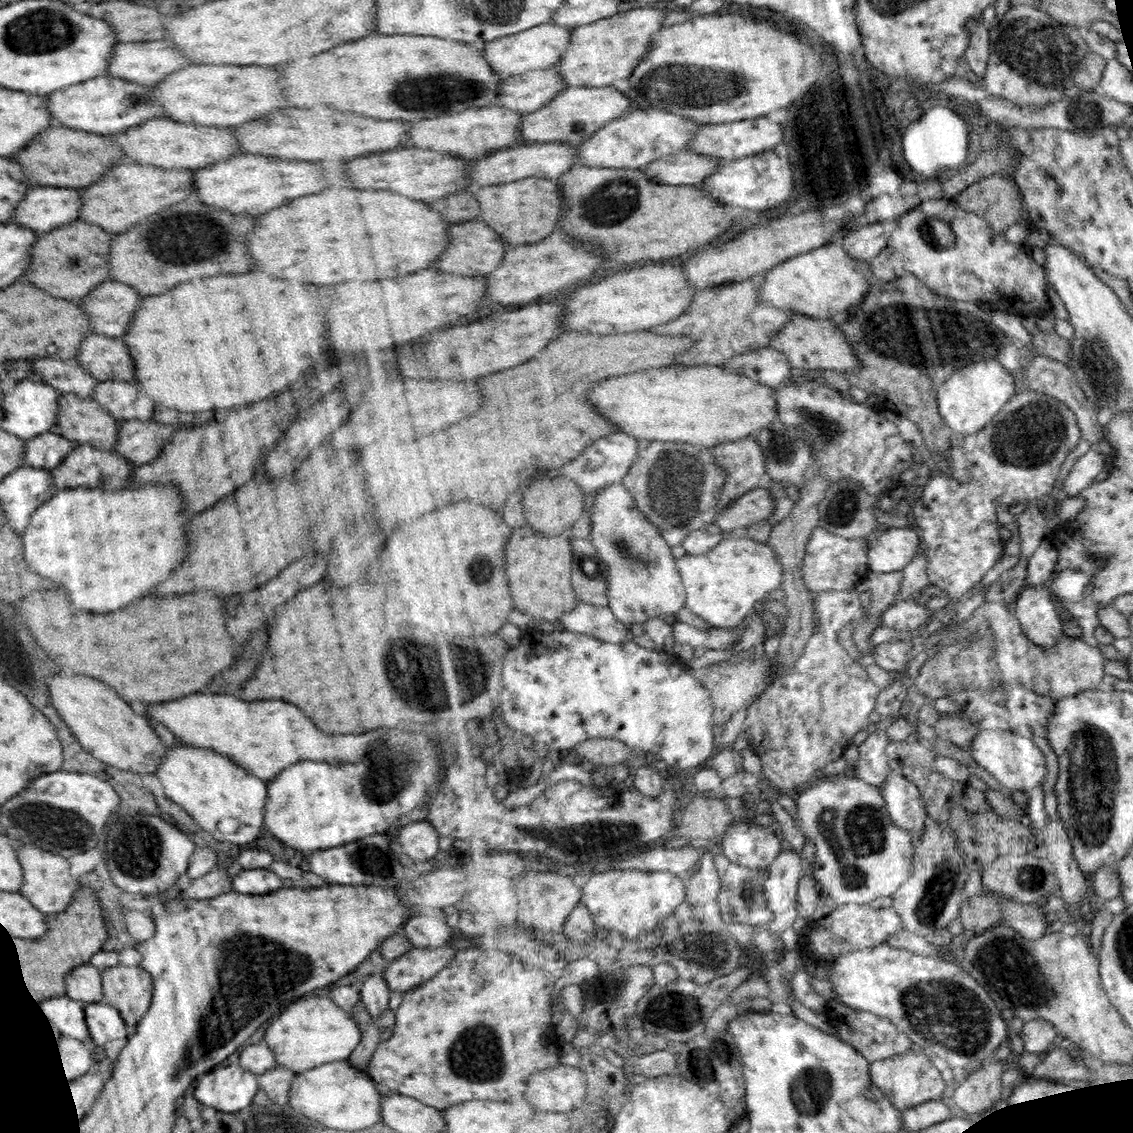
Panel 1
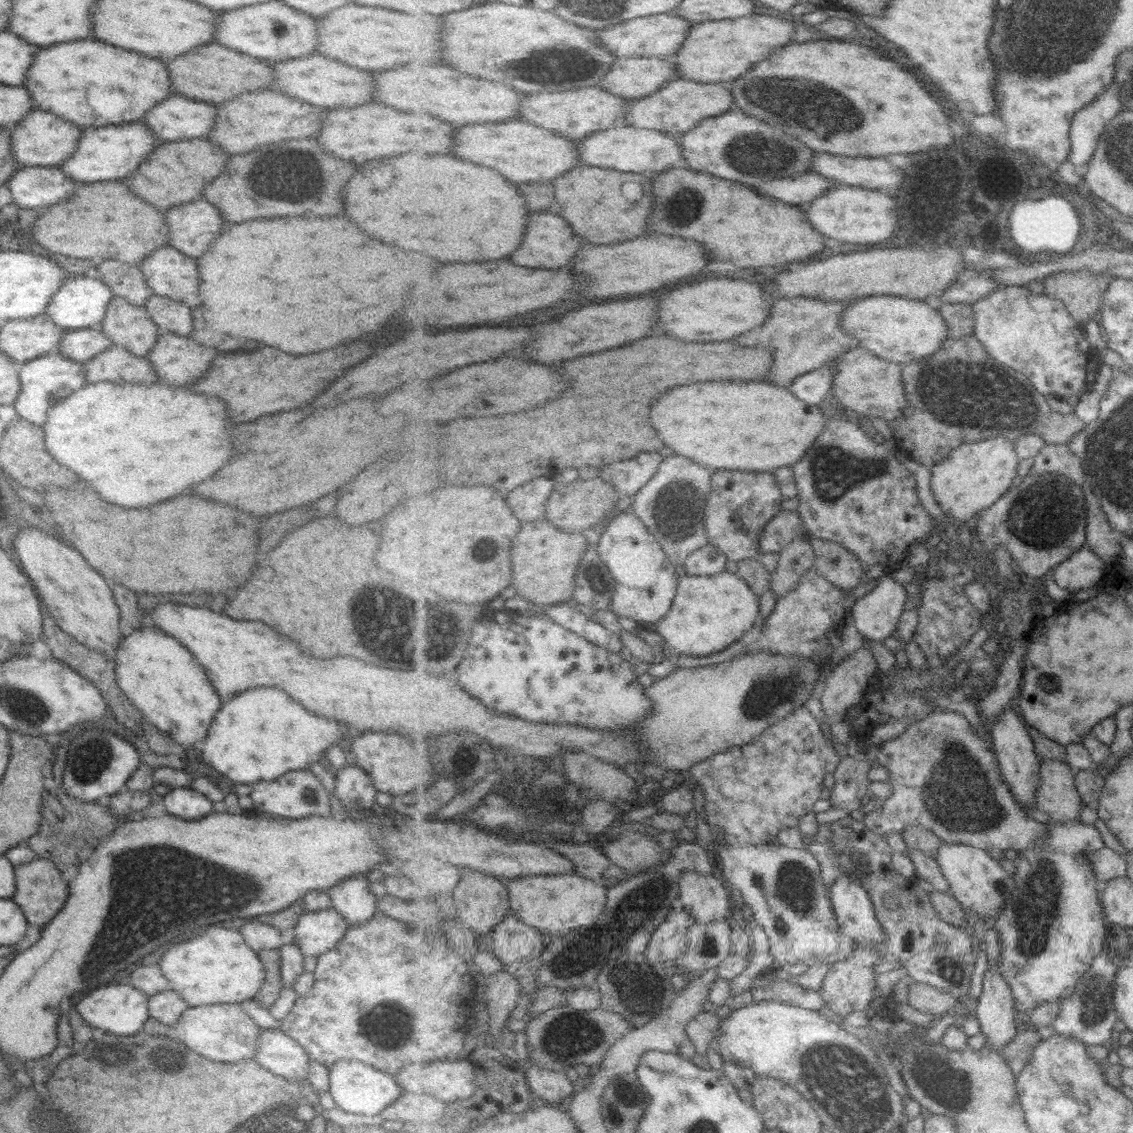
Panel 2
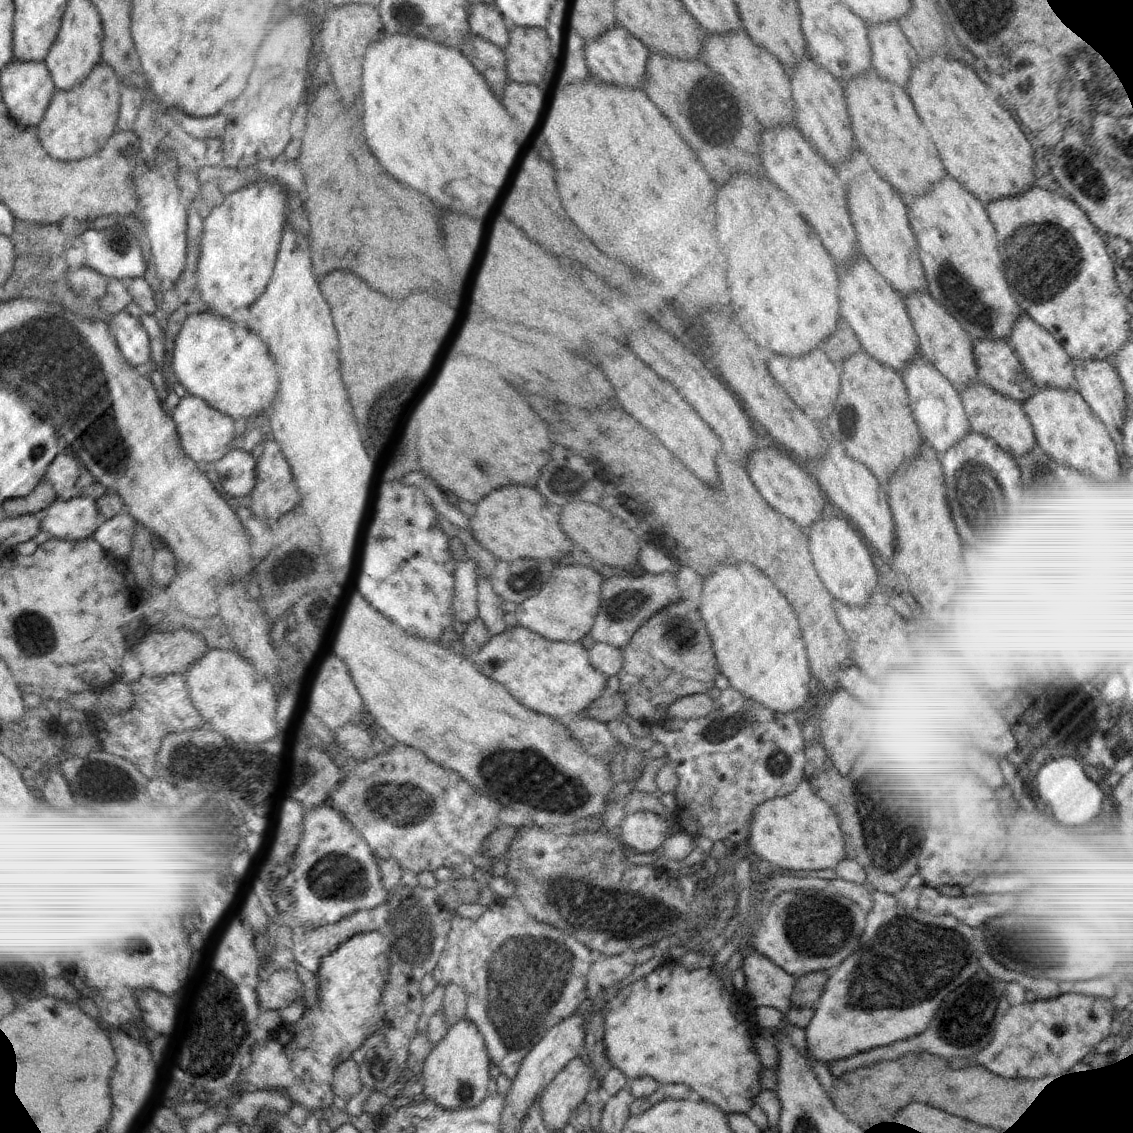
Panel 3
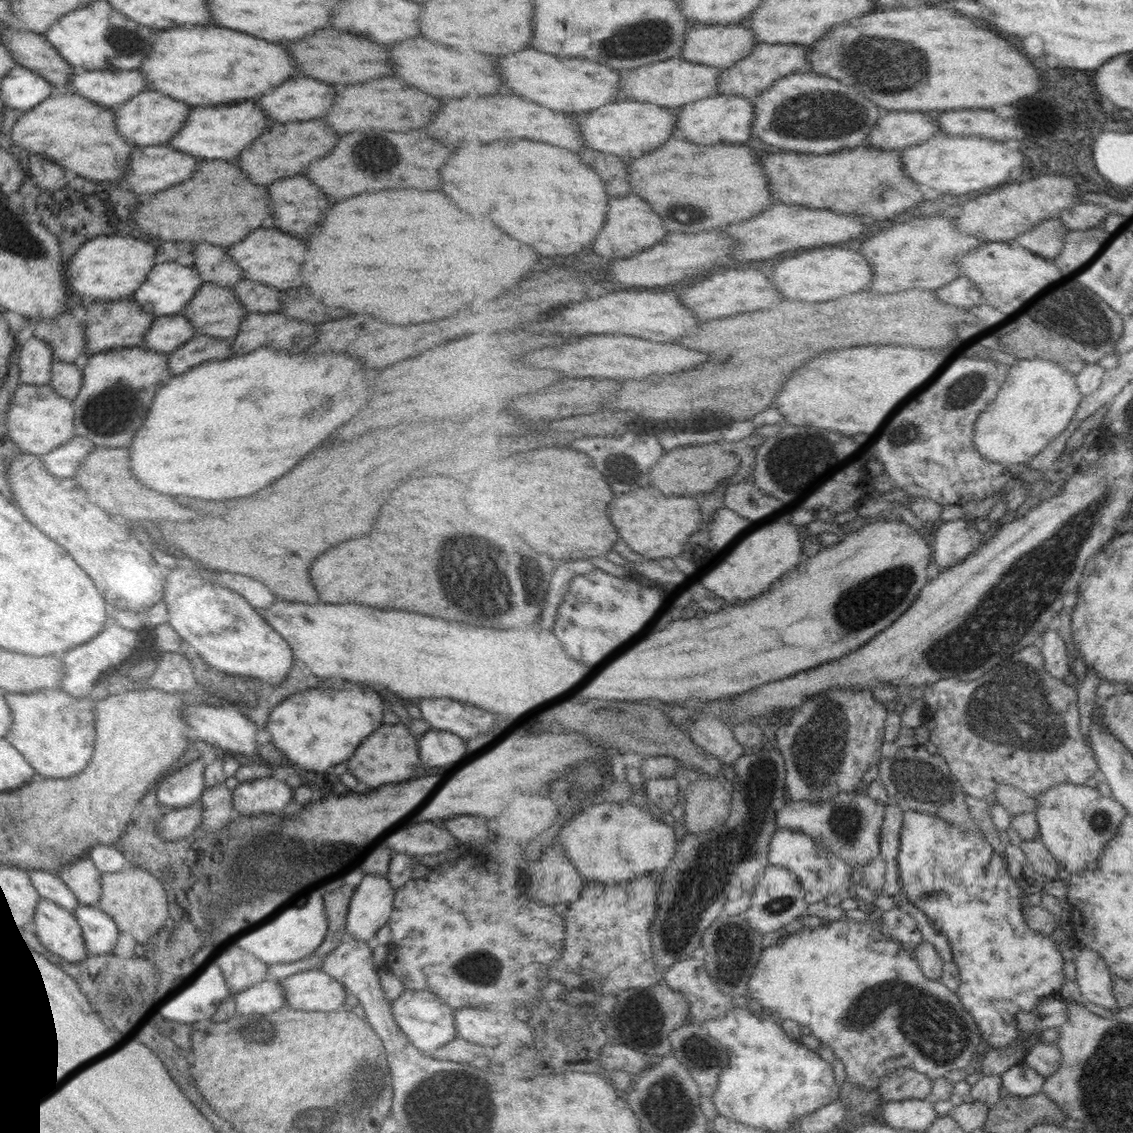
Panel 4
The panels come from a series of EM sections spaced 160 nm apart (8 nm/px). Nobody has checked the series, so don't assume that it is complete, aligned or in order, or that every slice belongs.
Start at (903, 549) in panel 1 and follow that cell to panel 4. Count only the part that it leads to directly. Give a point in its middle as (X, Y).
(956, 541)

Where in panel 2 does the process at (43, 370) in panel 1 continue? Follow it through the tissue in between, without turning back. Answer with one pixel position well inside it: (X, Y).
(122, 280)

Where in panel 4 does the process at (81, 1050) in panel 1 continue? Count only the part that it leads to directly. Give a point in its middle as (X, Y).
(55, 930)

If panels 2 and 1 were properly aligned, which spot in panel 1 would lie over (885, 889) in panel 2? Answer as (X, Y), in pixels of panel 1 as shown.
(934, 805)

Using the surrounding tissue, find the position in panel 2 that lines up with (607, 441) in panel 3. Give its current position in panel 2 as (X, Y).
(518, 443)

